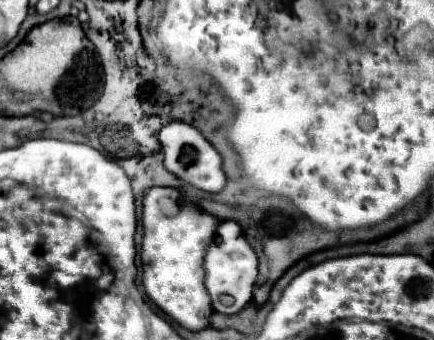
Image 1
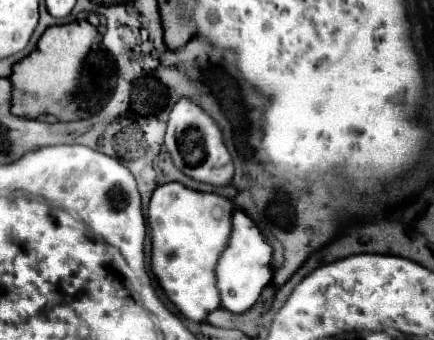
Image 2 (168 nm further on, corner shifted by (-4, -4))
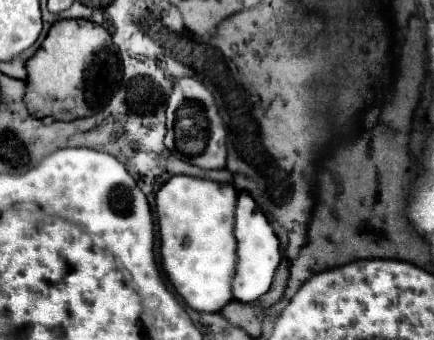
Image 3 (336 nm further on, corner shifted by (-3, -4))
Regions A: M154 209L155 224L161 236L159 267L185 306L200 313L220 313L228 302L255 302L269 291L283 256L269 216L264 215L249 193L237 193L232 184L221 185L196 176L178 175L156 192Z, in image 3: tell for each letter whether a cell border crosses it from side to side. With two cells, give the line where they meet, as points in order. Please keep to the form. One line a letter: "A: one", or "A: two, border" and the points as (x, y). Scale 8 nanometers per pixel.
A: two, border (239, 194), (235, 206), (233, 225), (237, 257), (231, 279), (231, 295), (233, 299)

